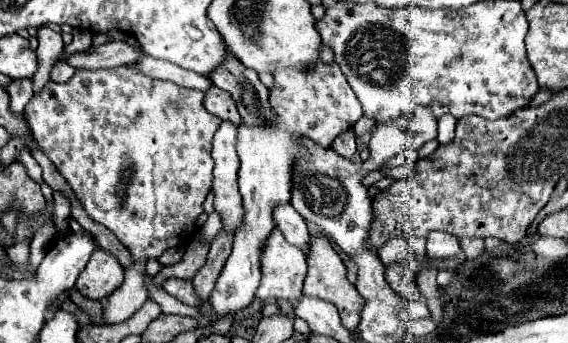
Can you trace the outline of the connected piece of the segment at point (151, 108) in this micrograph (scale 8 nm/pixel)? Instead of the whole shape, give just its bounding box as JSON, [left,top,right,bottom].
[25,64,221,324]

